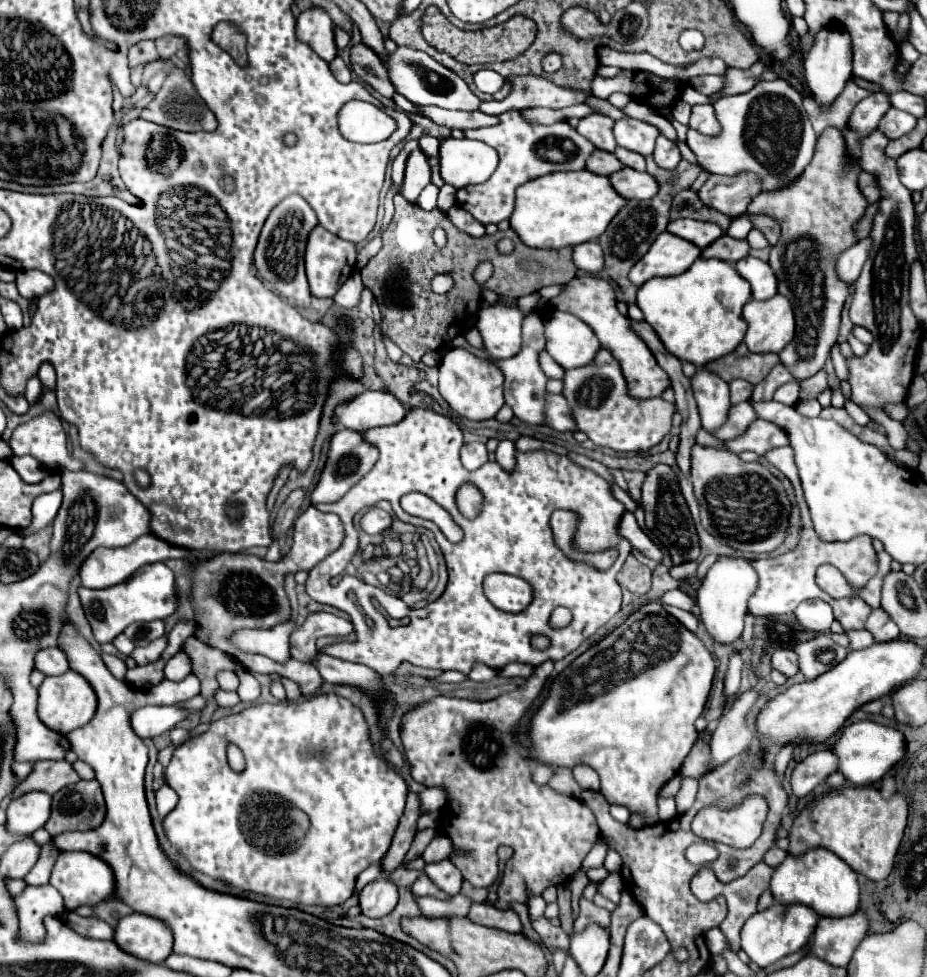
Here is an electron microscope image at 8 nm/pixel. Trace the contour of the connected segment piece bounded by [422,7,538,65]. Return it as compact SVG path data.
M428 7L424 13L424 37L426 41L440 53L448 53L450 57L454 57L456 61L466 65L473 64L489 64L498 63L498 61L508 61L518 57L522 51L526 51L536 37L536 25L530 17L518 15L518 17L510 17L506 23L490 27L490 29L482 29L482 31L462 31L458 27L454 27L442 13L438 7Z

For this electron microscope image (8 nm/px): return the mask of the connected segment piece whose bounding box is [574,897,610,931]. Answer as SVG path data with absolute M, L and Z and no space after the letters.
M580 899L580 915L574 921L574 931L582 931L588 923L600 923L600 925L610 925L610 913L602 907L596 907L588 899Z

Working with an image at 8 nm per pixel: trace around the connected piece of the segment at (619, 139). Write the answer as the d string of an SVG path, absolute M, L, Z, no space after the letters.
M630 117L618 119L614 125L616 143L640 155L650 155L654 151L654 141L658 135L660 135L658 127Z

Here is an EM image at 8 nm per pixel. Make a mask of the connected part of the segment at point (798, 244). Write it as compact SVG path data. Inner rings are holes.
M824 129L816 145L814 159L806 171L790 187L776 189L774 193L760 193L754 201L750 201L746 211L778 217L778 223L782 225L780 243L770 251L770 267L778 277L778 293L792 301L796 337L778 353L778 357L798 381L816 375L824 367L826 357L838 339L840 311L850 295L850 285L836 277L834 265L838 255L856 243L852 225L868 207L856 183L858 173L862 171L860 163L846 157L846 143L842 143L844 137L840 129Z

